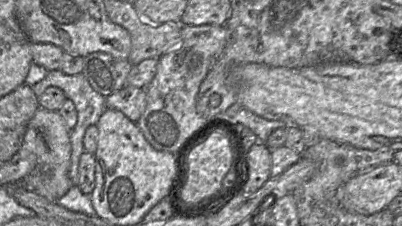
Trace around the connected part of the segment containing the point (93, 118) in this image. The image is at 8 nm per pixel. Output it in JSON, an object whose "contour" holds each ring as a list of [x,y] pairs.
{"contour":[[[60,69],[52,70],[32,88],[40,97],[50,86],[62,89],[66,98],[74,102],[77,110],[77,123],[70,132],[71,160],[68,175],[73,185],[78,186],[79,162],[84,152],[84,134],[90,125],[97,124],[107,108],[106,96],[95,90],[83,73],[68,75]]]}

